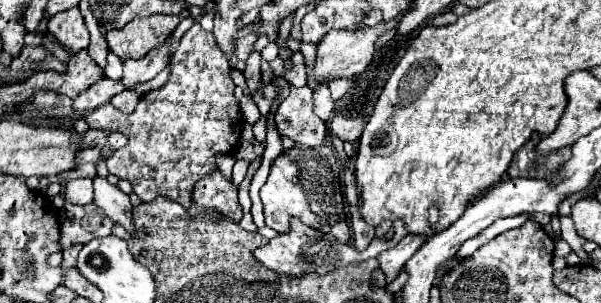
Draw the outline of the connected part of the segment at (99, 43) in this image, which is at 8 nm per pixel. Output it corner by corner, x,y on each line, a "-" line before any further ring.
86,18
86,26
90,30
90,46
88,46
88,56
94,58
94,62
104,68
106,66
106,54
108,54
108,46
104,36
98,30
98,20
96,18

